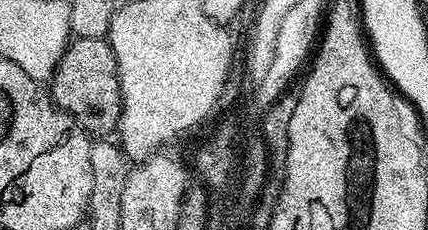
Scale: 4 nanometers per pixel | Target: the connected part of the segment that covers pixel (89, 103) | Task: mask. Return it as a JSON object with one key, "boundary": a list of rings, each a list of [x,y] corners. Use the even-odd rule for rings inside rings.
{"boundary":[[[73,37],[50,79],[50,97],[72,115],[89,135],[108,136],[120,124],[120,73],[112,46],[104,38]]]}

